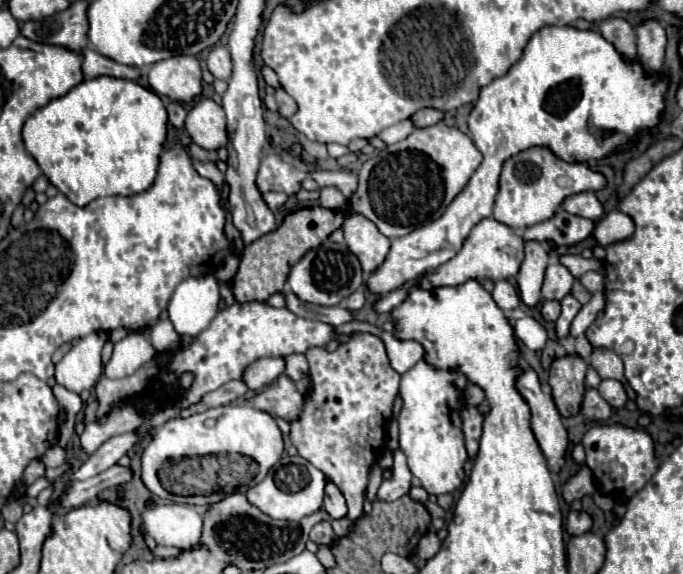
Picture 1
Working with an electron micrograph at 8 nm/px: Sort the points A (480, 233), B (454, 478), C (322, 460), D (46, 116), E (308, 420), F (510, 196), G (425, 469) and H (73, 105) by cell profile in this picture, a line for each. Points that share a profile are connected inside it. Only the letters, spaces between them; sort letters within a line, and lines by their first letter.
A
B G
C E
D H
F

